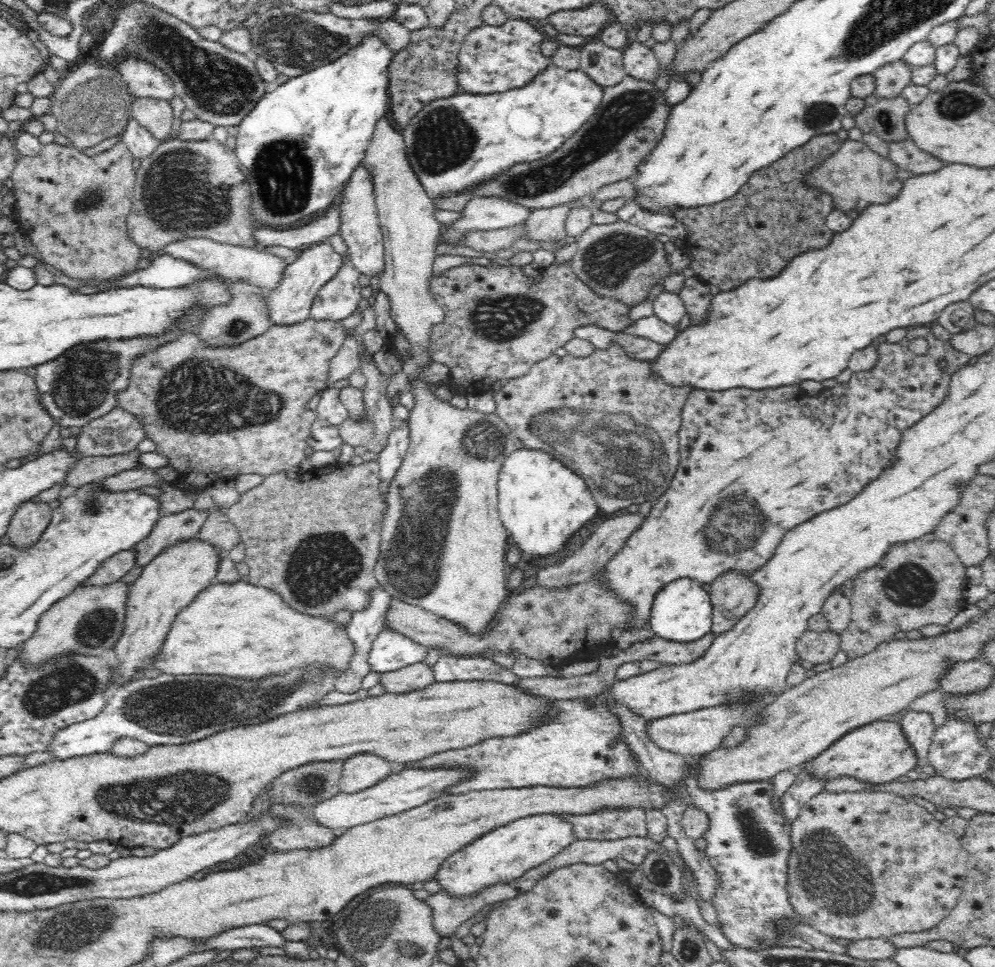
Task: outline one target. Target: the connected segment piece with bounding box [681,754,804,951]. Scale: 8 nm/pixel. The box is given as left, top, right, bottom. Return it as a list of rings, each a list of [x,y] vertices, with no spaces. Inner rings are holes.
[[[707,754],[692,755],[687,758],[686,765],[684,766],[684,774],[682,774],[681,787],[683,788],[684,794],[688,798],[688,803],[690,807],[696,807],[696,809],[707,814],[708,818],[708,828],[703,834],[703,838],[706,839],[706,847],[704,853],[706,853],[706,858],[708,858],[708,863],[711,868],[714,868],[716,874],[718,874],[718,888],[714,890],[714,896],[712,896],[711,904],[713,905],[714,911],[716,911],[718,924],[720,931],[724,934],[727,940],[735,946],[736,948],[748,949],[750,951],[759,951],[760,949],[768,949],[770,947],[784,947],[784,942],[790,940],[791,938],[796,938],[797,934],[793,934],[793,930],[798,923],[803,922],[803,916],[798,914],[789,899],[789,889],[788,884],[788,871],[790,868],[789,860],[792,858],[792,821],[783,815],[783,805],[780,806],[773,805],[773,784],[769,780],[752,780],[750,783],[734,783],[726,786],[724,788],[718,788],[718,790],[706,790],[699,784],[699,774],[701,773],[701,766],[699,764],[703,761],[703,758]]]

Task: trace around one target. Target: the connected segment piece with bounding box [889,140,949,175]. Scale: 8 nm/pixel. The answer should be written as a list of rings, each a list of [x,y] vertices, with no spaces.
[[[904,140],[890,144],[889,158],[900,170],[912,171],[914,175],[926,175],[938,172],[949,163],[923,152],[913,141]]]

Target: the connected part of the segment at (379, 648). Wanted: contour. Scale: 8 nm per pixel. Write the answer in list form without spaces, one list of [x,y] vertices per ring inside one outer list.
[[[390,629],[376,637],[369,653],[368,663],[376,672],[392,672],[412,664],[426,662],[429,650],[410,637]]]

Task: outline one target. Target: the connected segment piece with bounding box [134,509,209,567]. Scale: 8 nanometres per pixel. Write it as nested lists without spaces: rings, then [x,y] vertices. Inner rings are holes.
[[[186,509],[182,512],[164,514],[154,525],[153,531],[136,544],[137,556],[135,564],[145,567],[167,548],[176,543],[196,539],[202,524],[209,513],[196,509]]]

